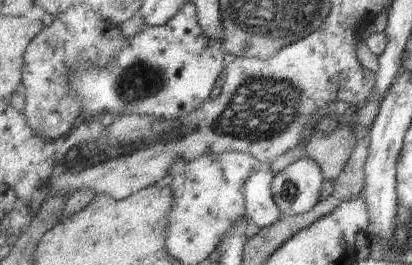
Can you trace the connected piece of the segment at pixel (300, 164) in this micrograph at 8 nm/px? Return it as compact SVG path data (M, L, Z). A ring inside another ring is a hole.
M305 156L273 176L272 196L283 215L308 213L321 202L324 173Z

